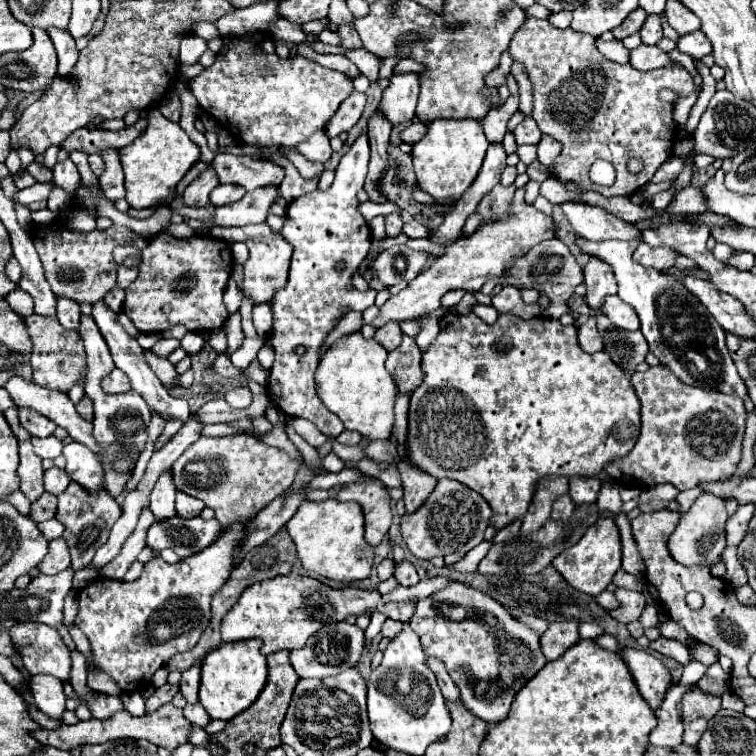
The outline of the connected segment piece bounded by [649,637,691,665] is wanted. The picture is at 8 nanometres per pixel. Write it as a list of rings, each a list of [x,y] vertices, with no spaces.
[[[659,637],[657,641],[649,643],[649,647],[651,647],[651,649],[655,649],[655,651],[659,651],[659,653],[661,653],[661,655],[665,655],[665,657],[675,659],[675,661],[677,661],[677,663],[681,663],[681,665],[687,665],[687,663],[691,661],[689,649],[687,649],[683,643],[675,641],[675,639]]]

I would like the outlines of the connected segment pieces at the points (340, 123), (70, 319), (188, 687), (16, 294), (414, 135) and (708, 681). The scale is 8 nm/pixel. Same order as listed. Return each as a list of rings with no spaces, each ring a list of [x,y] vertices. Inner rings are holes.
[[[353,91],[337,109],[337,113],[333,115],[333,121],[329,121],[329,137],[337,137],[343,131],[349,131],[361,117],[363,107],[365,107],[367,95]]]
[[[55,297],[57,303],[57,319],[61,325],[65,325],[65,329],[75,329],[77,331],[77,319],[79,319],[79,305],[69,299],[69,297]]]
[[[195,663],[189,671],[183,673],[179,689],[185,695],[187,703],[197,703],[197,691],[199,691],[199,673],[201,673],[201,663]]]
[[[15,289],[11,291],[7,297],[7,303],[9,307],[13,307],[13,311],[21,317],[21,319],[27,319],[31,313],[33,313],[33,299],[29,293],[21,291],[21,289]]]
[[[419,121],[419,123],[411,123],[411,125],[407,125],[407,127],[401,131],[401,139],[403,139],[405,143],[413,145],[413,143],[417,143],[425,133],[427,133],[427,123]]]
[[[713,663],[705,675],[699,679],[697,683],[703,691],[707,693],[713,693],[713,695],[723,695],[727,689],[729,689],[729,675],[721,669],[719,663]]]

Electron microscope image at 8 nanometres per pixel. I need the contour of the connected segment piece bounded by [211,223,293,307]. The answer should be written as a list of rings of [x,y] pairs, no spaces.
[[[259,223],[259,225],[245,225],[245,227],[213,227],[211,235],[217,239],[235,239],[235,241],[243,241],[249,247],[251,257],[247,259],[245,267],[245,279],[243,279],[243,295],[247,299],[253,301],[253,305],[263,305],[269,303],[275,293],[285,287],[287,283],[287,273],[289,273],[289,259],[291,259],[291,247],[289,243],[285,243],[285,239],[281,239],[281,235],[273,233],[269,229],[267,223]]]

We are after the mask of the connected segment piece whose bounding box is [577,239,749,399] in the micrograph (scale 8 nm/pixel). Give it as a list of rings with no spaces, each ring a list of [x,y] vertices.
[[[579,239],[579,247],[589,253],[597,255],[613,267],[613,273],[619,283],[619,297],[633,305],[641,319],[641,331],[649,343],[651,353],[661,361],[661,365],[669,367],[683,383],[695,385],[699,389],[719,391],[725,395],[737,395],[745,399],[747,387],[739,377],[733,359],[725,345],[725,331],[721,325],[677,283],[677,279],[661,277],[660,271],[653,268],[641,267],[631,261],[631,253],[637,249],[641,241],[585,241]]]

